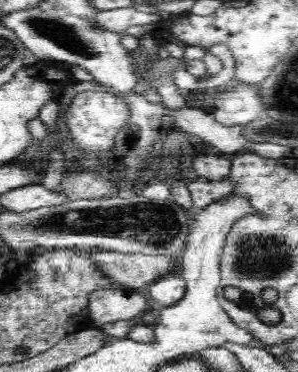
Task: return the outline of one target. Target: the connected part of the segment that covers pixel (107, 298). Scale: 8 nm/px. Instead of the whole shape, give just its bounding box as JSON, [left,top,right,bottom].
[88,289,148,328]

